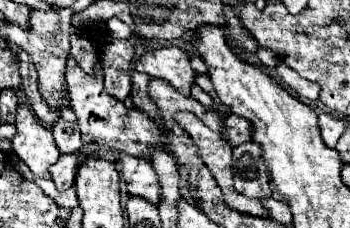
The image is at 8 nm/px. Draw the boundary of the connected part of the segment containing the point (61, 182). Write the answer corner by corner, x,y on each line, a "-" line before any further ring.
63,155
57,159
55,165
49,167
51,179
55,183
55,187
59,191
65,191
69,187
73,187
73,179
75,179
75,169
77,169
77,161
85,159
85,155

